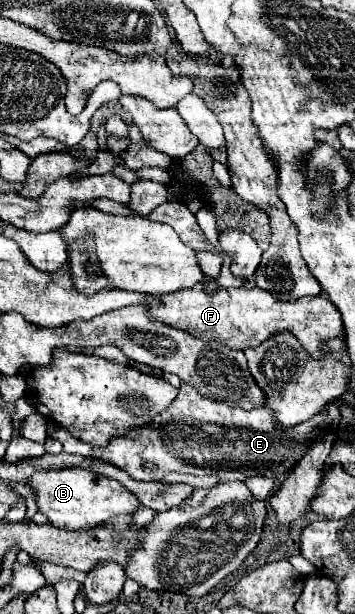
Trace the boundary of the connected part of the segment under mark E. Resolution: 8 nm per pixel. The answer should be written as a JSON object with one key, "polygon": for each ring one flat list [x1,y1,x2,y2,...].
{"polygon":[[182,382,178,398,170,404,166,414,162,414,162,420,150,422,136,432,130,432,126,438,112,438,104,448,94,448,74,438,66,428,58,428,52,438,62,442,66,452,110,462,128,472,134,480,160,482,168,472,194,476,214,472,222,482,232,482,246,480,256,474,278,476,290,472,300,462,304,450,316,440,316,436,302,440,302,434,320,434,328,428,330,422,322,414,316,414,308,422,300,422,290,430,278,430,272,410,230,408,202,396,194,386]]}

